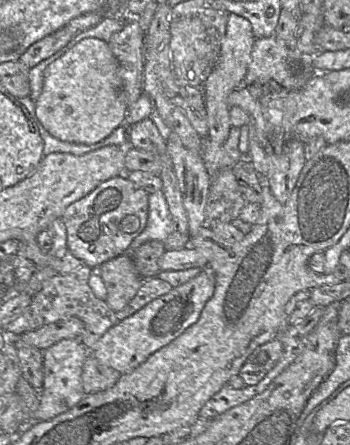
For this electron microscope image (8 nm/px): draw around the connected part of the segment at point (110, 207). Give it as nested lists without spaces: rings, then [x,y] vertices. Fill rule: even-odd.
[[[126,174],[104,181],[65,209],[62,220],[66,226],[68,250],[90,268],[99,268],[103,263],[127,253],[131,242],[146,226],[148,198],[149,194],[129,180]]]

